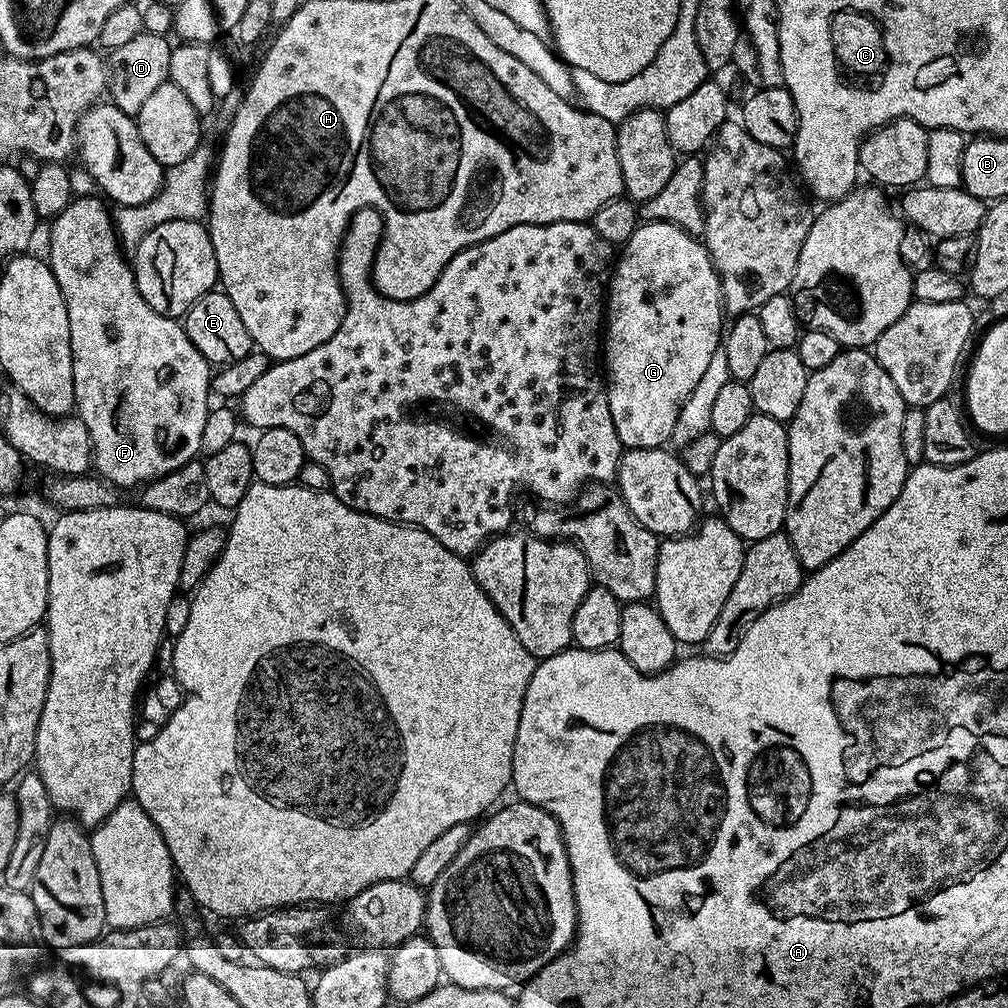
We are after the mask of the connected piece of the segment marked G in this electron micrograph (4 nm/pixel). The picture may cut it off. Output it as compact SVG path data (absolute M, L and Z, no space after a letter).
M661 220L641 223L633 230L632 236L618 252L618 259L610 272L606 284L606 327L602 332L602 360L606 365L606 383L608 386L608 401L610 402L610 418L614 418L614 430L618 430L618 438L625 449L630 448L662 448L672 439L672 431L686 400L694 391L711 356L722 344L722 329L726 324L726 305L724 293L720 290L720 275L712 260L708 257L703 243L697 237L688 235L673 224L664 224Z

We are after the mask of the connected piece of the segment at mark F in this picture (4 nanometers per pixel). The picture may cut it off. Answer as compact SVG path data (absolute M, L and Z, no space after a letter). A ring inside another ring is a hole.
M95 195L75 197L56 217L52 218L48 226L50 234L46 259L51 266L51 272L58 281L63 301L66 302L67 317L70 318L71 369L74 379L74 398L76 399L74 412L82 422L86 422L86 430L92 443L95 475L110 481L118 490L136 487L139 489L152 480L158 479L159 476L170 474L170 470L178 470L178 466L186 466L186 462L197 459L202 442L202 429L206 427L206 418L210 411L208 396L210 397L212 366L198 352L197 347L190 342L183 325L177 319L158 314L142 298L141 292L137 288L135 271L129 263L126 264L122 256L119 237L112 226L111 213L97 198L99 197Z

